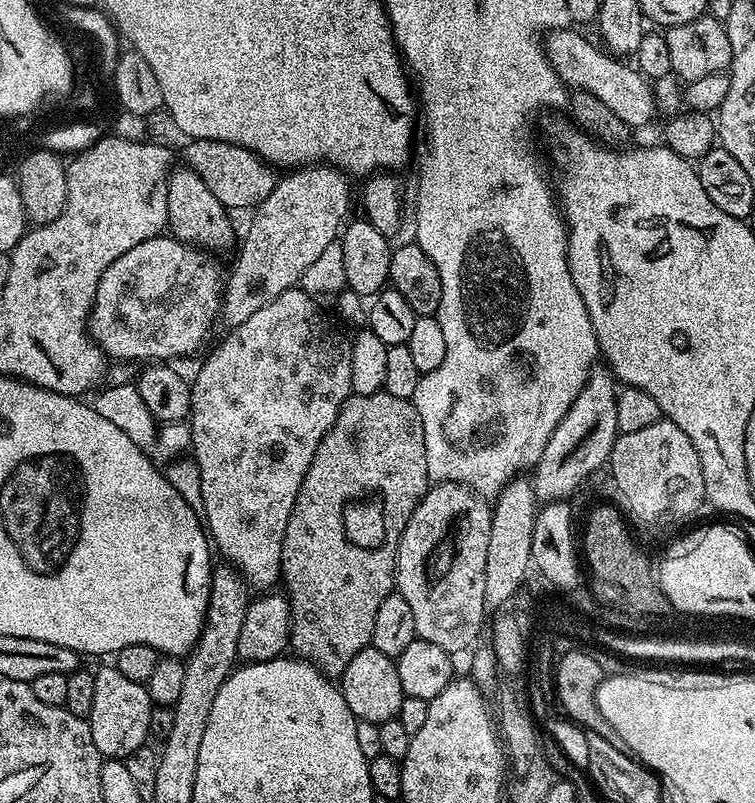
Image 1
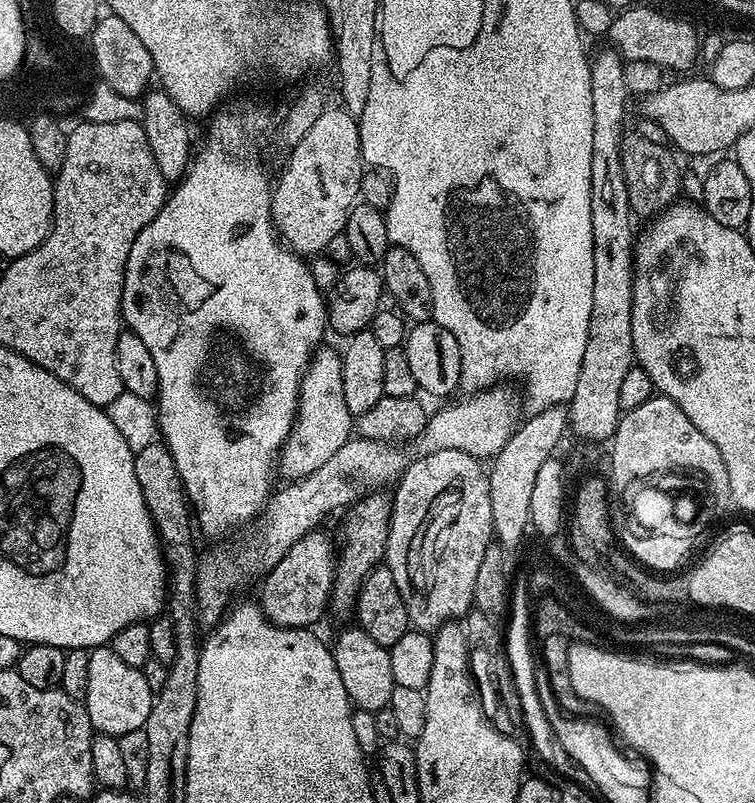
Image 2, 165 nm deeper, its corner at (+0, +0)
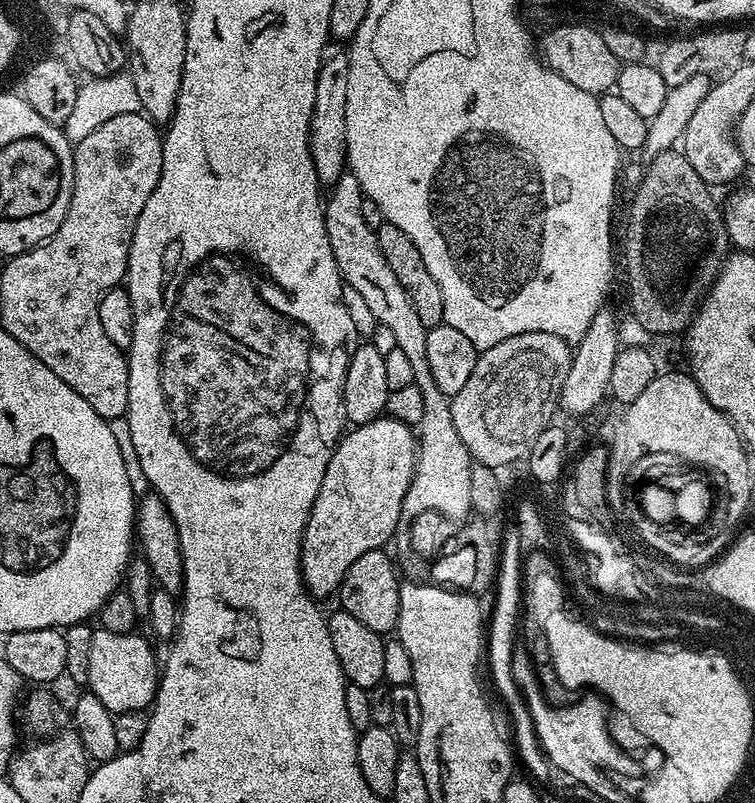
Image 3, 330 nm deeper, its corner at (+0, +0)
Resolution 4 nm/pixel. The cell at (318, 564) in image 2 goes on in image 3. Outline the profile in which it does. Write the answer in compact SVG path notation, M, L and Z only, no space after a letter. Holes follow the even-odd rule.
M381 418L353 427L351 431L336 445L326 466L326 474L322 474L322 486L318 486L318 498L314 498L314 506L300 543L300 573L309 592L316 598L328 596L331 592L332 595L339 593L346 570L350 570L350 566L354 566L362 554L375 548L384 548L387 540L389 543L395 537L403 498L415 473L418 436L403 420Z

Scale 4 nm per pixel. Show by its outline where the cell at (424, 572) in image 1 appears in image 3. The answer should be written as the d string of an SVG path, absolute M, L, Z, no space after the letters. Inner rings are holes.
M346 170L327 189L324 205L324 221L326 222L326 234L330 238L330 250L334 254L334 262L340 271L340 279L345 284L354 286L358 295L370 306L370 314L374 314L377 324L386 326L394 333L396 348L406 353L410 366L414 369L413 384L418 386L422 393L423 412L418 425L418 449L416 457L415 473L412 475L411 484L407 488L406 496L403 498L402 514L399 515L399 526L396 528L394 545L398 550L396 560L401 571L410 578L418 578L425 572L430 560L455 537L461 528L467 525L472 514L472 503L470 502L470 470L473 466L473 459L466 450L466 444L458 435L454 427L453 412L449 397L442 394L435 385L434 374L430 370L430 358L426 358L426 334L428 328L422 326L418 319L418 313L402 290L402 282L390 270L386 257L382 255L382 246L378 246L376 229L370 227L366 218L362 215L362 202L366 192L365 185L354 178L350 170Z

